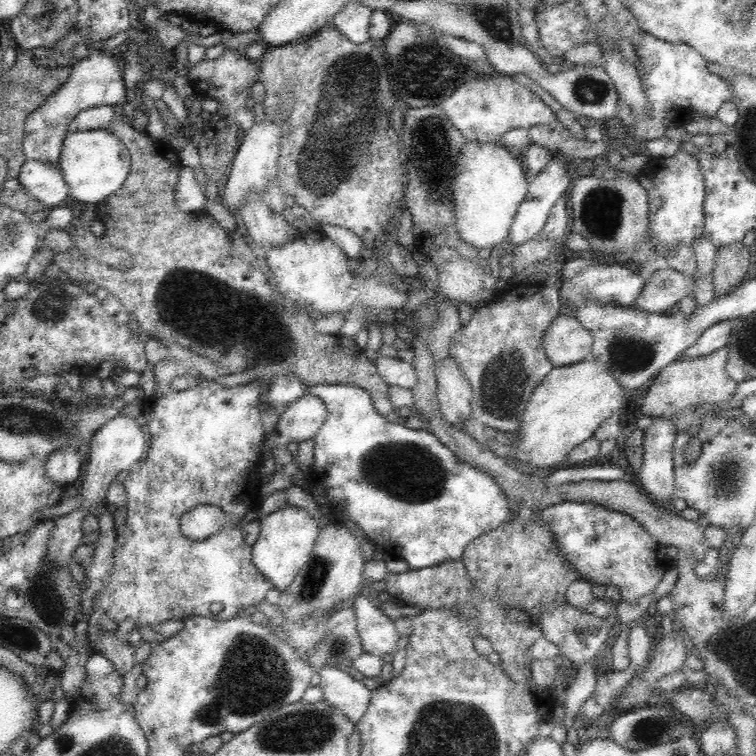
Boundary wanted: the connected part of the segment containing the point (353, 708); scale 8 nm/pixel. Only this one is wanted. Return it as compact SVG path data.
M324 667L318 674L321 678L319 686L323 690L323 699L357 723L370 704L372 691L344 669Z

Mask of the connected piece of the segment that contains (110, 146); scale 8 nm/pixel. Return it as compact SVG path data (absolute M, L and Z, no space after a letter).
M110 130L68 132L57 165L68 185L69 199L98 204L124 184L131 168L131 154Z

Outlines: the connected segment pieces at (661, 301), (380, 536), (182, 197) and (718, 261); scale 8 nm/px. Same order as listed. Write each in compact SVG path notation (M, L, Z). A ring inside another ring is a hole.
M672 267L664 270L656 270L652 272L652 277L645 282L644 289L638 295L633 306L647 313L663 313L665 310L671 309L677 302L680 302L684 296L688 296L694 285L695 280L693 278L674 270Z
M314 384L314 386L308 387L308 393L319 396L325 404L325 407L327 408L327 417L324 421L324 424L318 429L318 432L314 434L313 441L314 441L314 462L313 465L307 475L302 476L304 479L304 482L307 484L307 489L314 492L317 495L322 494L322 492L326 492L326 496L328 496L328 499L324 501L324 503L327 503L327 501L330 501L327 505L330 509L333 509L334 516L337 521L339 521L339 518L342 516L342 512L348 516L348 524L350 524L354 529L360 534L368 538L375 547L382 547L383 551L386 553L386 556L390 559L404 559L407 563L410 569L414 570L416 568L426 568L426 567L433 567L440 563L446 563L448 561L455 561L458 559L462 559L462 556L464 556L464 552L466 551L466 548L469 547L471 543L473 543L474 540L478 539L482 534L485 534L486 532L492 532L496 530L497 526L500 526L502 523L506 523L509 521L513 515L513 506L509 506L510 501L507 499L507 497L504 495L504 492L498 487L498 484L490 477L488 474L481 472L480 470L477 470L476 468L473 468L472 466L462 463L460 460L457 459L455 454L445 445L442 444L442 441L438 440L437 436L434 436L434 433L428 432L426 429L410 429L407 428L403 421L396 422L396 423L390 423L386 419L384 415L382 415L380 412L377 411L376 408L374 408L373 400L371 397L371 394L365 389L356 387L353 384Z
M182 165L175 188L175 203L178 205L178 209L187 213L202 210L205 200L204 192L201 191L194 178L192 167Z
M742 240L718 248L711 273L715 296L725 295L744 282L749 264L750 252Z

